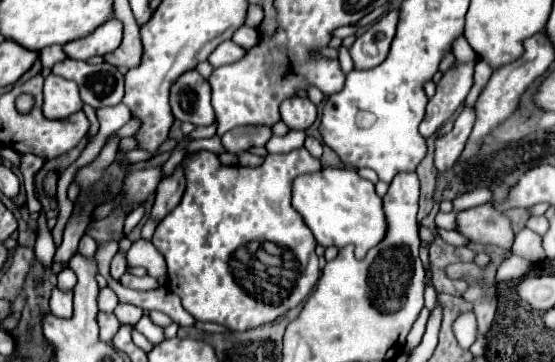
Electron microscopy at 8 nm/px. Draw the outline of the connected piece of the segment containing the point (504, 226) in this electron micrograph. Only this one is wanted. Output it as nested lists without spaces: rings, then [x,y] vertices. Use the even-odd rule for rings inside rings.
[[[490,203],[466,209],[458,213],[458,231],[466,235],[472,243],[496,245],[510,249],[514,243],[512,223],[504,211],[494,209]]]

